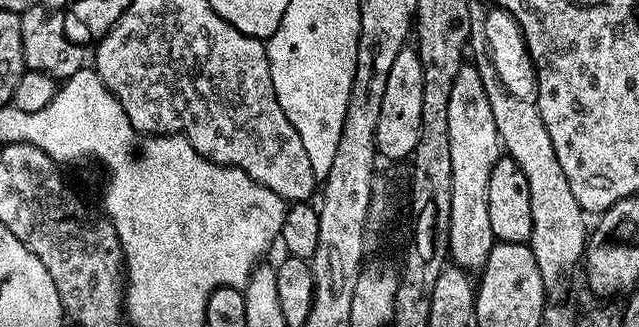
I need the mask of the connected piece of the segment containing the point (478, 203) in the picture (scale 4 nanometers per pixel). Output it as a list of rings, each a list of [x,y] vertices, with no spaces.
[[[471,62],[460,65],[458,78],[450,90],[450,242],[451,263],[465,270],[483,269],[490,250],[497,243],[490,230],[488,186],[490,170],[502,155],[500,135],[490,114],[489,85],[484,84],[480,72]]]

